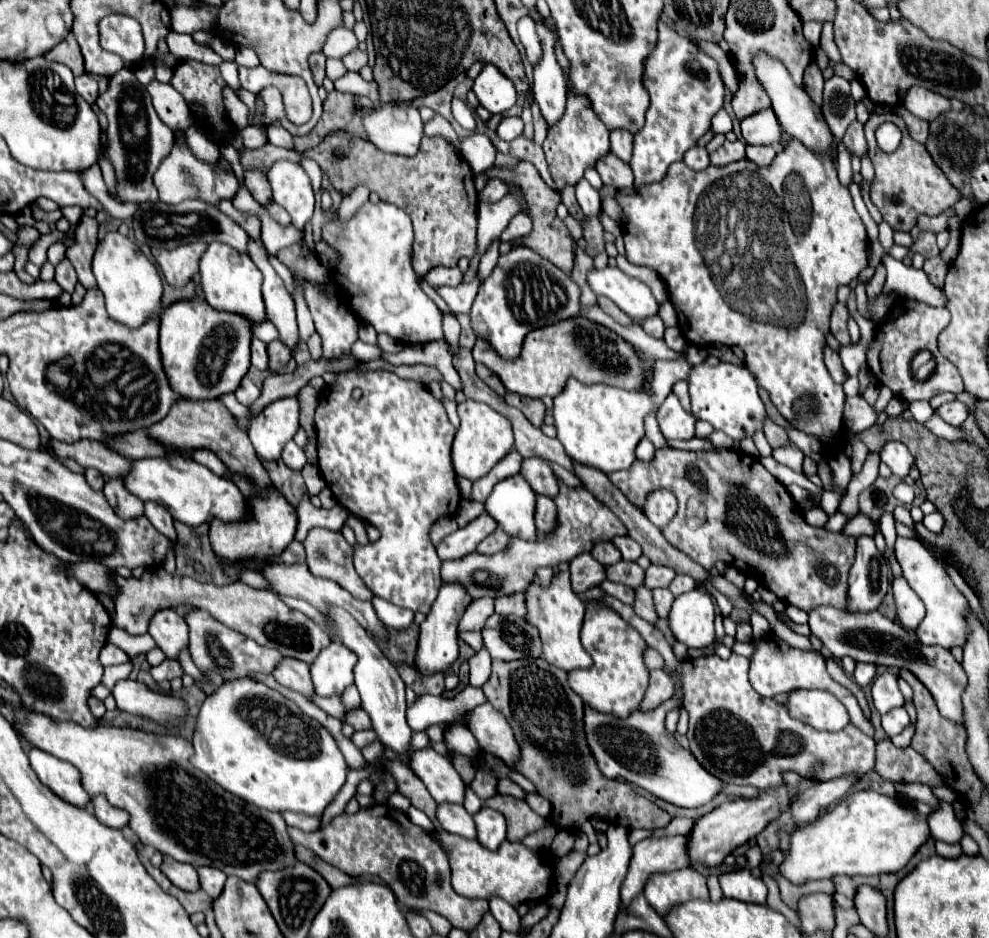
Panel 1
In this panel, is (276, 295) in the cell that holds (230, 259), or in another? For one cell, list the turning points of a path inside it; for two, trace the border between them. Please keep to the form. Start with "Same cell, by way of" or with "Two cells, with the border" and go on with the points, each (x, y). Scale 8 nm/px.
Two cells, with the border (248, 254), (249, 258), (252, 258), (252, 261), (258, 266), (258, 269), (260, 269), (261, 274), (263, 275), (262, 295), (264, 298), (267, 319)

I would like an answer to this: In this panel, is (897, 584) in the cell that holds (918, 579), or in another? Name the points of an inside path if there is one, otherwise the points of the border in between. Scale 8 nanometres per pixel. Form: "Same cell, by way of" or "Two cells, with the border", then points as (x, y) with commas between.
Two cells, with the border (903, 576), (925, 605), (925, 617), (915, 630)

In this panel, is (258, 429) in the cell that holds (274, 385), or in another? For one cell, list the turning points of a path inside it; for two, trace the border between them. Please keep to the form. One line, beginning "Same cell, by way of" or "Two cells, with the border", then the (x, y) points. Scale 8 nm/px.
Two cells, with the border (251, 416), (256, 416), (264, 407), (278, 399), (297, 397)

